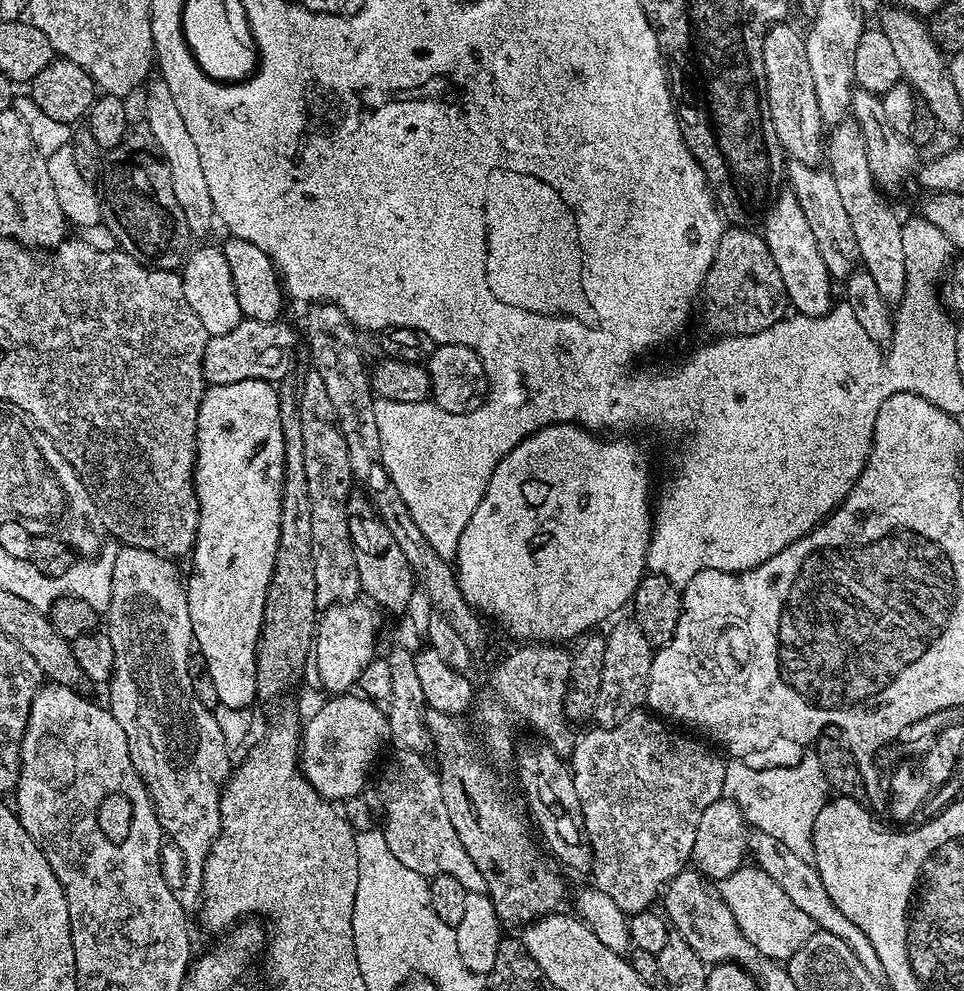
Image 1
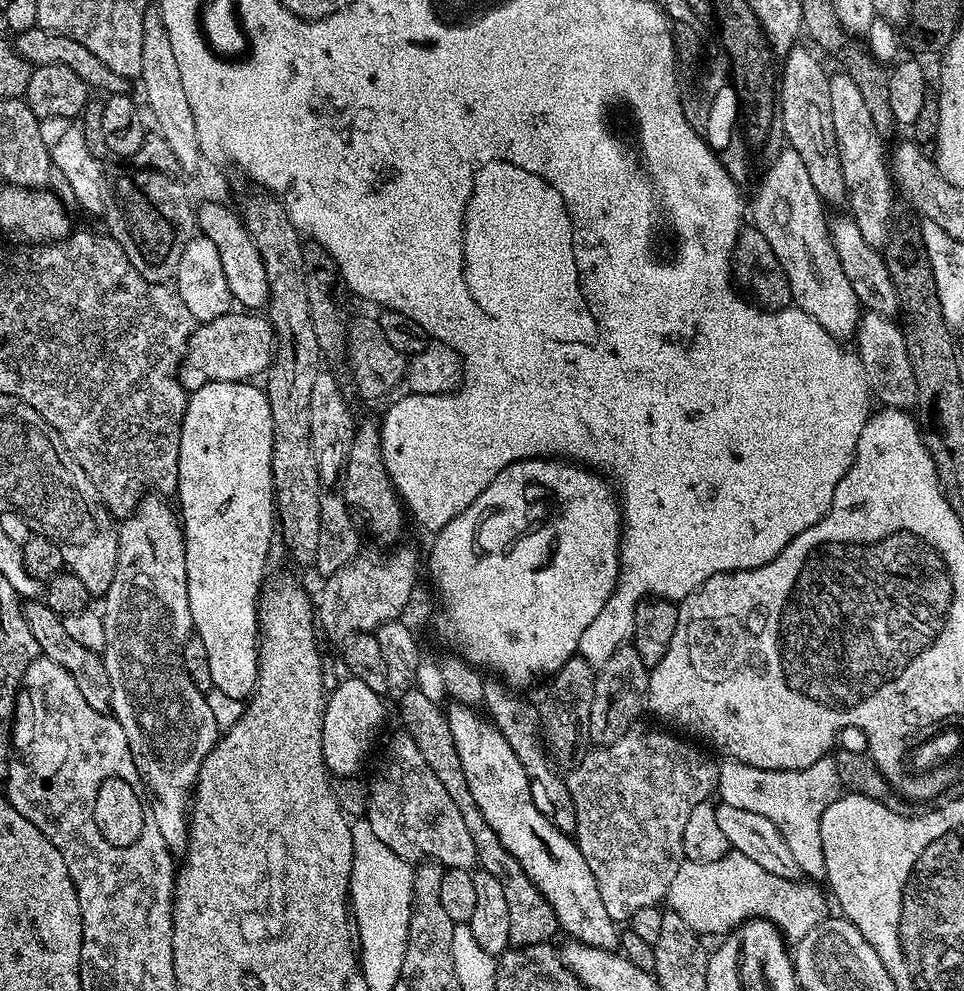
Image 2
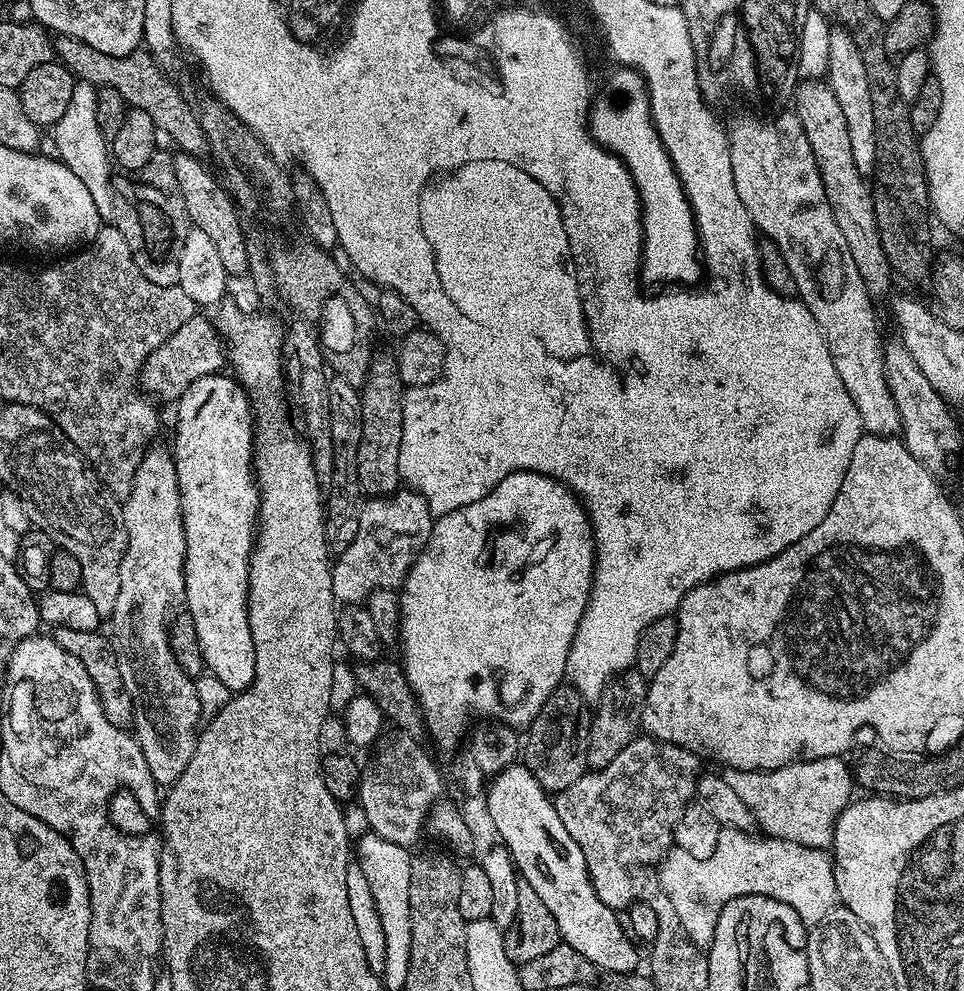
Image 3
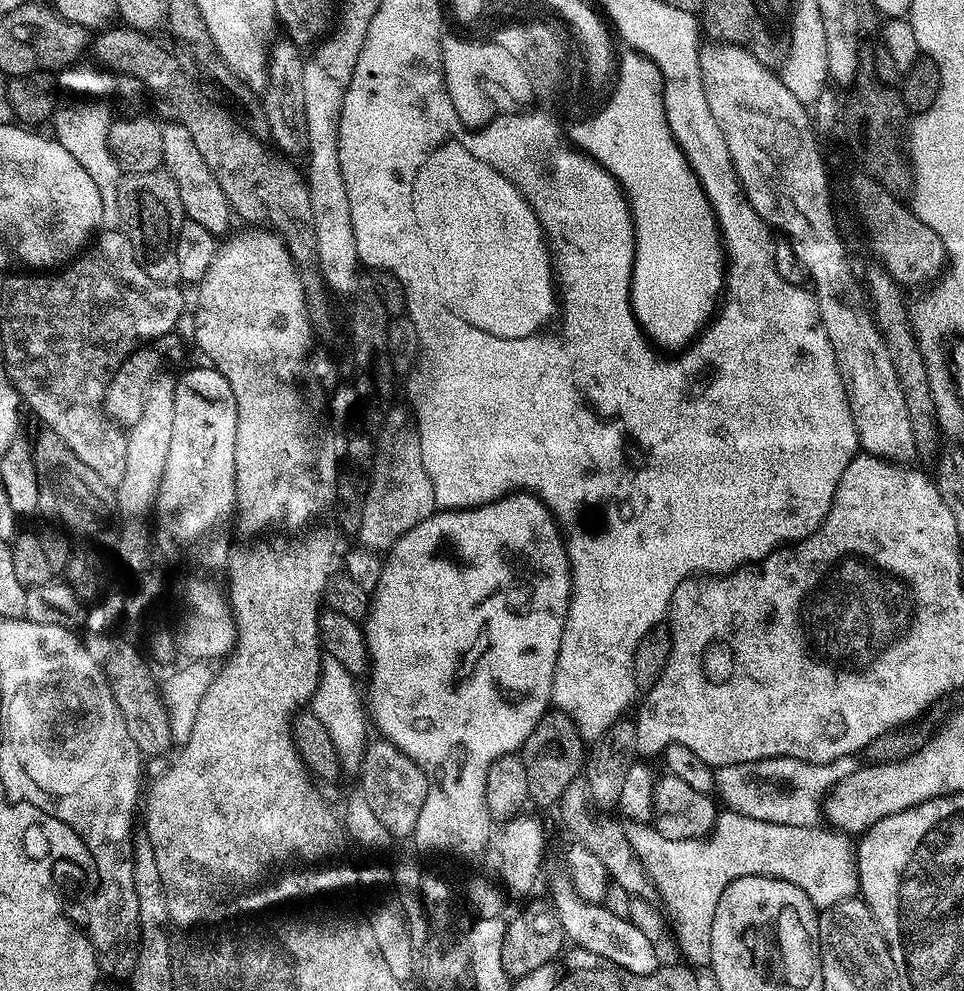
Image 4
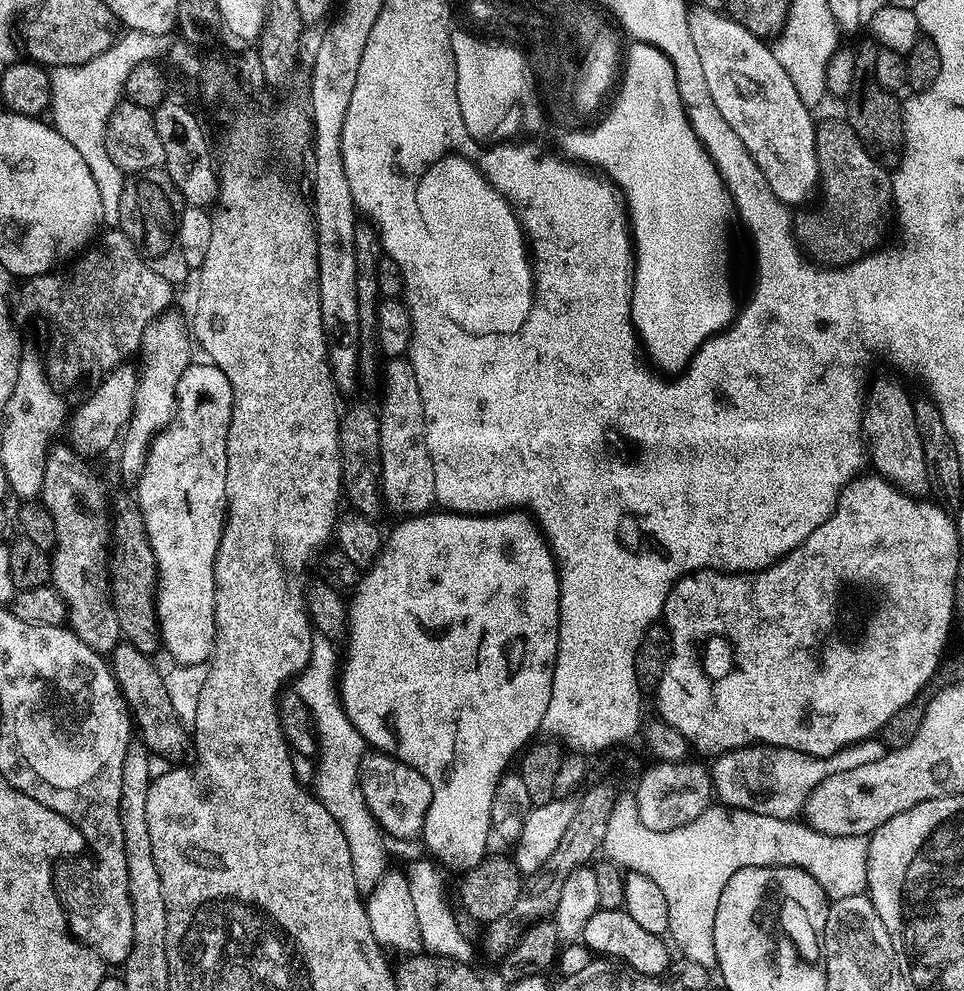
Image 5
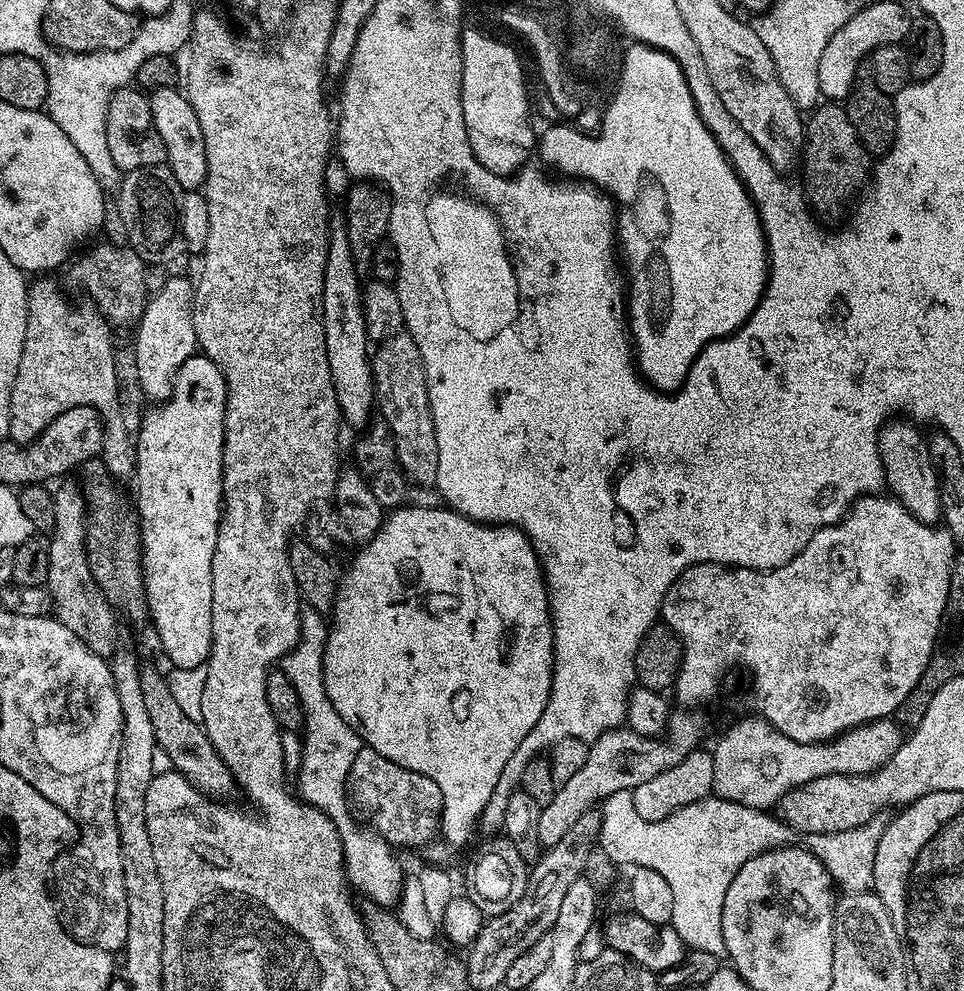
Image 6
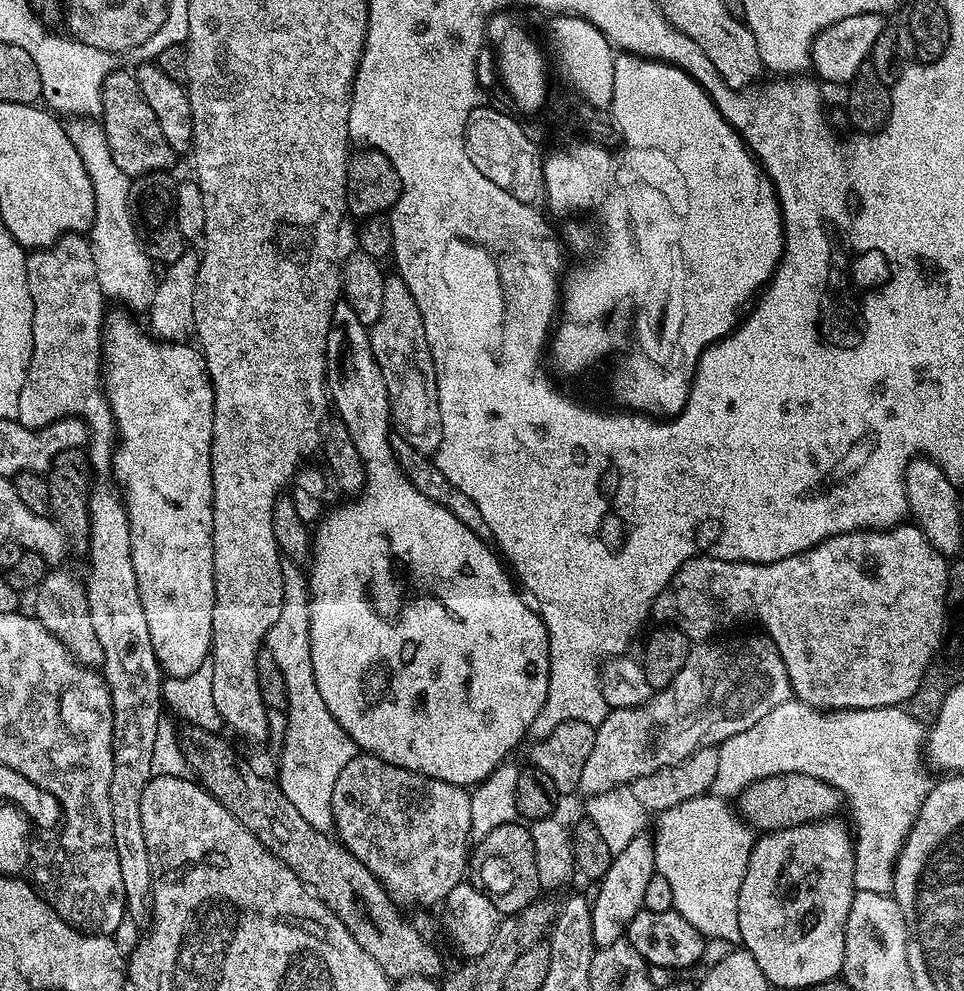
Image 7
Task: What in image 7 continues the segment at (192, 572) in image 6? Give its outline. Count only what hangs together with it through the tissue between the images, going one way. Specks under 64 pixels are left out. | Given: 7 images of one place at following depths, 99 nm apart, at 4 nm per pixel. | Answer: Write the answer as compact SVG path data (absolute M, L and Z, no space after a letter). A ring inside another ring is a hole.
M123 311L107 313L104 322L104 358L106 365L104 377L104 391L108 394L108 405L112 408L112 413L116 419L118 429L118 449L114 457L114 464L118 471L119 479L122 481L122 491L124 493L125 503L128 505L128 517L130 518L130 550L132 551L132 561L134 562L134 578L138 578L138 594L142 598L142 610L146 610L146 626L150 630L150 642L154 646L156 661L159 662L161 669L170 676L185 676L194 674L209 659L212 651L212 611L214 610L214 550L212 549L212 431L214 430L214 392L212 391L212 379L208 376L208 367L204 361L204 354L199 347L193 346L188 342L164 342L153 338L147 331L140 332L140 328L131 320L131 315Z

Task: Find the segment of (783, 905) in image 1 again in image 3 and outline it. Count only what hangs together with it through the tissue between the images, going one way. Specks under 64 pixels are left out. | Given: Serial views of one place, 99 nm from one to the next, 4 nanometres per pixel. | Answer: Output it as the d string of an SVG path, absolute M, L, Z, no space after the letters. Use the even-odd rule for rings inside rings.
M721 828L718 846L714 854L710 854L710 858L695 858L686 850L673 847L659 865L661 891L669 895L670 902L677 908L682 926L686 926L686 934L690 934L692 941L701 950L707 950L714 942L714 930L718 926L720 911L726 906L726 902L739 896L758 894L774 898L778 902L786 902L806 926L822 922L822 918L826 918L826 914L830 914L830 910L837 907L834 860L825 849L802 846L798 842L779 840L767 834L756 835L752 832L739 832L733 828Z

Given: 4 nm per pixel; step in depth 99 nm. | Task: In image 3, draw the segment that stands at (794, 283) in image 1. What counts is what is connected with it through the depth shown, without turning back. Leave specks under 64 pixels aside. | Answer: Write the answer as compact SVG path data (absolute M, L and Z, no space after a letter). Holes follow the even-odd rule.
M792 110L782 113L777 120L744 116L728 132L728 149L734 170L734 186L738 186L738 198L742 198L742 206L746 206L752 223L763 235L764 232L768 235L765 237L776 244L786 258L786 266L790 266L790 274L794 274L796 296L810 310L812 321L818 322L818 330L828 343L834 370L838 370L838 378L842 378L842 386L846 394L850 394L850 402L854 402L859 427L874 436L896 436L900 432L898 406L894 406L894 398L886 382L885 341L880 340L876 312L872 309L873 297L864 284L862 274L858 274L858 266L846 246L846 238L842 238L842 230L838 230L838 222L834 222L834 214L830 210L830 202L826 202L826 190L822 190L818 164L814 162L814 152L810 150L802 122Z

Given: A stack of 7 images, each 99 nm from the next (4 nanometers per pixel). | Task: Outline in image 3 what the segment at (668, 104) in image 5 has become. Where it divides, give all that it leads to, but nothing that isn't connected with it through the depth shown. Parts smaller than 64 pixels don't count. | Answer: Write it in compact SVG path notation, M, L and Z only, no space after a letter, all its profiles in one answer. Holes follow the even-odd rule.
M624 69L616 75L615 78L611 78L610 83L612 88L608 88L606 94L597 95L596 98L599 101L599 105L596 106L596 117L594 124L591 127L592 134L598 138L602 146L607 146L609 150L612 150L620 156L627 166L629 166L629 174L632 175L632 181L636 184L636 192L640 195L640 211L642 213L642 280L645 285L648 284L660 284L656 286L696 286L701 283L702 280L702 253L700 251L700 241L696 234L696 219L692 217L692 207L688 201L688 196L684 192L684 187L680 184L678 174L674 170L674 166L670 162L670 158L666 154L660 136L656 133L656 127L652 124L652 111L648 105L648 90L644 85L644 80L640 77L640 73L633 69Z

